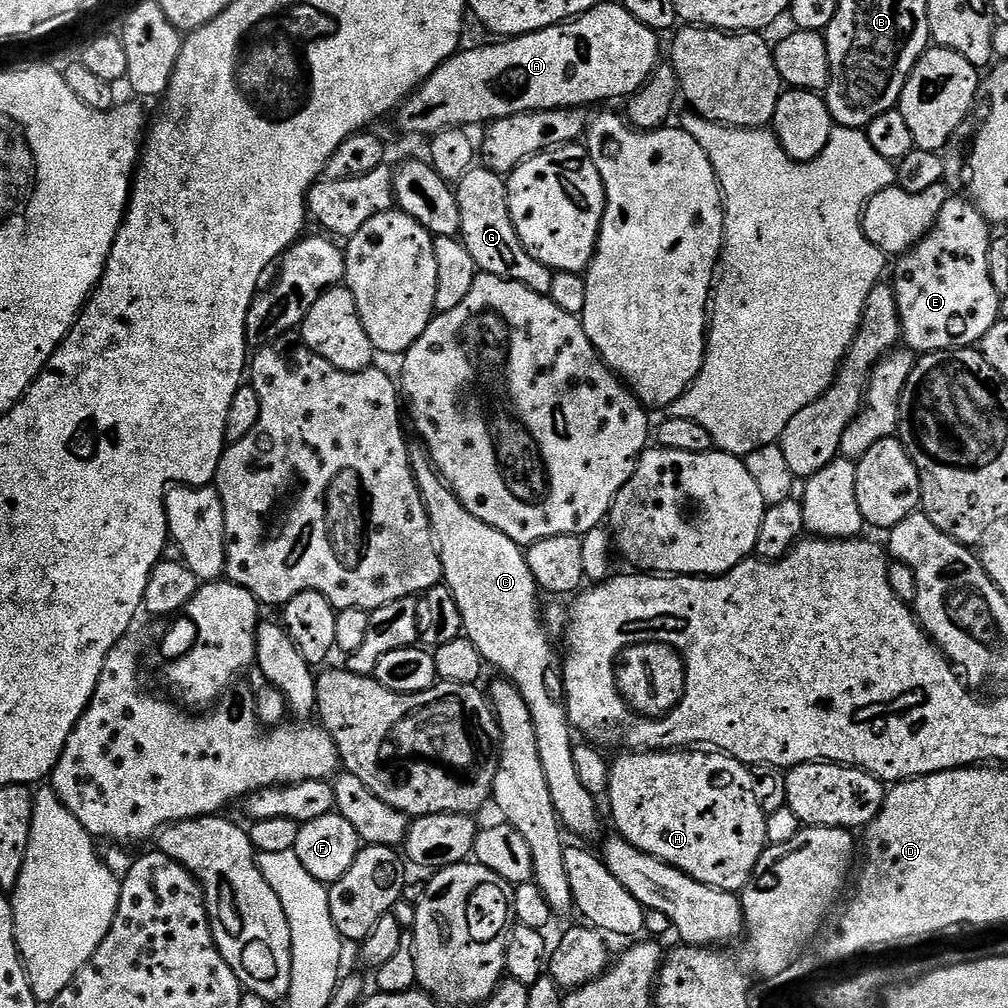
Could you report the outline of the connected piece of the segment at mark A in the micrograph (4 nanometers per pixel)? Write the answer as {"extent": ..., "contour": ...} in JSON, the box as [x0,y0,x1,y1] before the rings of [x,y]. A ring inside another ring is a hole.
{"extent":[400,2,661,138],"contour":[[[598,2],[589,12],[546,30],[504,38],[492,42],[496,44],[484,44],[481,48],[465,47],[442,62],[442,66],[438,66],[438,70],[434,70],[434,74],[430,74],[430,78],[426,78],[400,105],[400,128],[404,132],[428,138],[447,128],[464,128],[468,124],[487,126],[494,120],[517,116],[523,112],[584,108],[588,104],[600,104],[603,100],[623,101],[633,96],[650,79],[657,64],[661,63],[660,40],[658,33],[642,26],[634,14],[624,9],[623,3]]]}

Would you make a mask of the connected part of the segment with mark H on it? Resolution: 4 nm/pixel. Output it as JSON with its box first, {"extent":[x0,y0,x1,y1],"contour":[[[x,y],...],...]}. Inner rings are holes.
{"extent":[606,750,768,893],"contour":[[[673,750],[671,752],[623,753],[610,764],[606,803],[612,807],[615,831],[638,850],[674,866],[698,882],[721,892],[739,893],[752,879],[756,863],[768,847],[768,817],[754,798],[749,765],[741,764],[723,750]]]}

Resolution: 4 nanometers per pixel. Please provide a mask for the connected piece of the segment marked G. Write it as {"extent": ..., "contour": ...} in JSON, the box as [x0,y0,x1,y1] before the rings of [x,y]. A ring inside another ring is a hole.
{"extent":[454,166,554,296],"contour":[[[474,166],[459,180],[454,191],[458,198],[458,210],[462,214],[459,239],[464,241],[466,250],[474,254],[477,269],[503,280],[513,280],[546,296],[554,273],[534,259],[526,246],[522,246],[522,238],[518,238],[518,230],[514,230],[514,222],[510,218],[505,177],[487,166]]]}

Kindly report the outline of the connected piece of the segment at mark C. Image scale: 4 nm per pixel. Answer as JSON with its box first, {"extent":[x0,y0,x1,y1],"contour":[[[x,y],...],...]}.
{"extent":[408,444,600,836],"contour":[[[423,444],[408,445],[408,461],[416,479],[422,502],[440,547],[443,583],[458,602],[458,614],[462,618],[463,635],[478,650],[485,665],[494,667],[511,681],[526,698],[530,706],[530,718],[534,722],[534,734],[538,738],[538,758],[542,758],[542,770],[546,773],[546,786],[550,786],[550,798],[554,798],[554,810],[561,825],[576,836],[596,836],[600,832],[600,808],[597,797],[582,786],[578,770],[574,766],[576,744],[574,729],[568,721],[568,709],[559,699],[552,697],[548,689],[548,671],[552,668],[552,644],[548,632],[540,621],[540,600],[536,579],[530,574],[525,549],[514,543],[502,530],[486,526],[448,487]]]}

